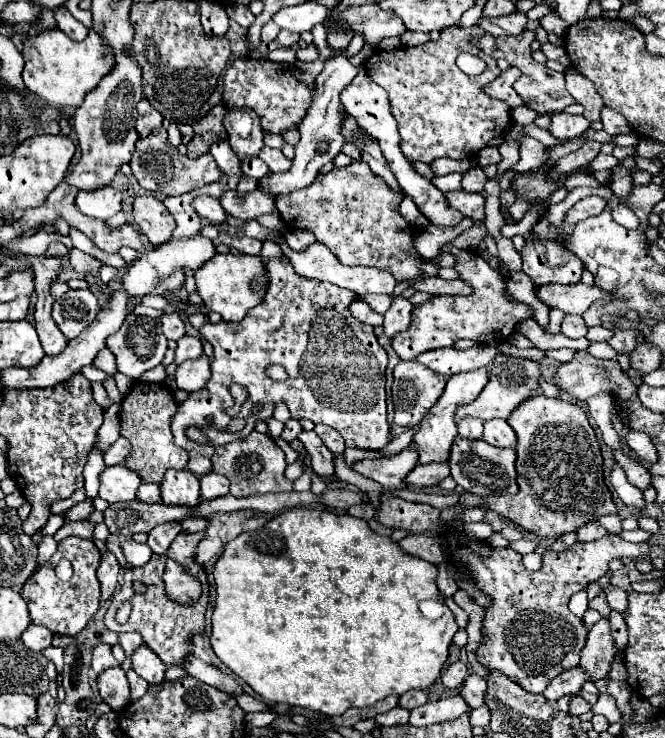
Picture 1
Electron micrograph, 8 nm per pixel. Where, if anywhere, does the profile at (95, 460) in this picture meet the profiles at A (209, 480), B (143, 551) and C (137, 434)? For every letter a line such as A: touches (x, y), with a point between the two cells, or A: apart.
A: apart
B: apart
C: apart

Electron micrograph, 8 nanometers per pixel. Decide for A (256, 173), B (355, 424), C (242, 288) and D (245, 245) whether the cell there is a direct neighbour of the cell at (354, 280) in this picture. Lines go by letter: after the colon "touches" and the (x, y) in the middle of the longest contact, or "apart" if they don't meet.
A: apart
B: touches (320, 280)
C: apart
D: apart

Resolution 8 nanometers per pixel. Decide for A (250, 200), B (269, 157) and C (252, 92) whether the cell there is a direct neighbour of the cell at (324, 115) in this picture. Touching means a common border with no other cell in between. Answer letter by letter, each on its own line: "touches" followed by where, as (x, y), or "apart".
A: touches (265, 193)
B: touches (283, 171)
C: touches (309, 107)

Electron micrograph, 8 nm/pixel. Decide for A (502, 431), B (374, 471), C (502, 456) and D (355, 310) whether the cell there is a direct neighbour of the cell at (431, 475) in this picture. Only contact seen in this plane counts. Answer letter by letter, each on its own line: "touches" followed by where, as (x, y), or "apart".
A: apart
B: touches (409, 472)
C: touches (449, 467)
D: apart

